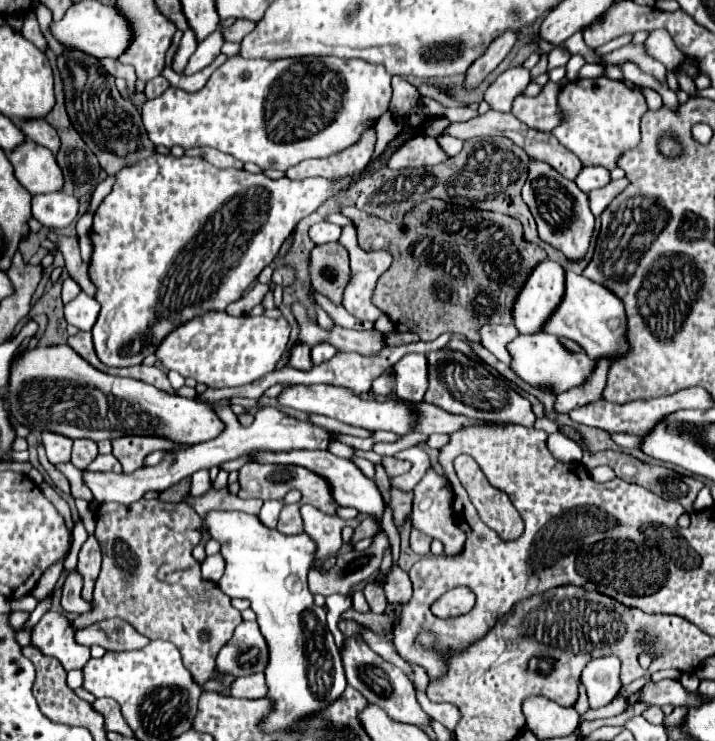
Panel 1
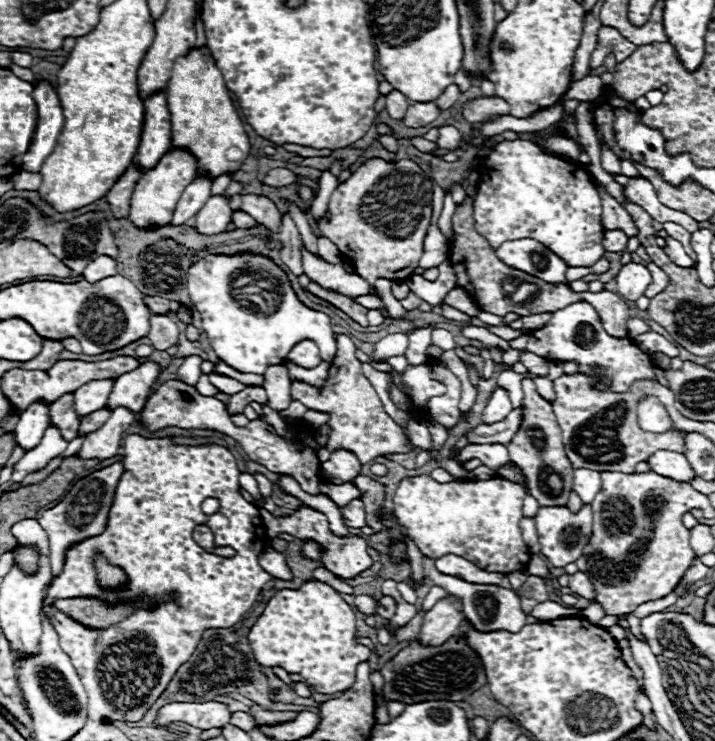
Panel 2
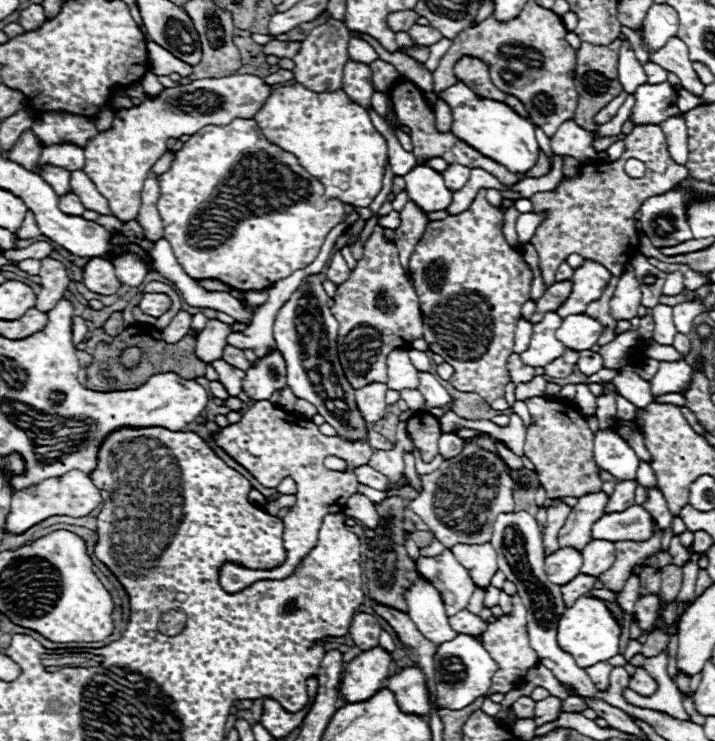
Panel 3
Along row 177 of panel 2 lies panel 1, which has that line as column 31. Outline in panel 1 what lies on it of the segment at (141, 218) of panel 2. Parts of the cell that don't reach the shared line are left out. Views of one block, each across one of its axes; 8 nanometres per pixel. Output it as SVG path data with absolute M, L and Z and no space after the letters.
M28 140L28 146L18 146L18 150L12 150L8 158L14 166L14 176L30 194L38 196L62 190L62 168L54 154L44 146L34 146L34 142Z

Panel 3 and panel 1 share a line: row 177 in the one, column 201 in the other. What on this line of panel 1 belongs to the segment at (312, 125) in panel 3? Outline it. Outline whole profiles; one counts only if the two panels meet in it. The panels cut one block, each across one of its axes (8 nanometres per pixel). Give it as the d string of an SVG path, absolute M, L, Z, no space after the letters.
M208 310L198 318L192 318L178 328L174 328L156 348L156 358L162 362L166 370L176 370L184 378L192 378L208 388L224 388L224 386L244 386L250 384L264 374L272 372L288 346L290 326L284 318L272 320L268 316L230 316L226 312Z

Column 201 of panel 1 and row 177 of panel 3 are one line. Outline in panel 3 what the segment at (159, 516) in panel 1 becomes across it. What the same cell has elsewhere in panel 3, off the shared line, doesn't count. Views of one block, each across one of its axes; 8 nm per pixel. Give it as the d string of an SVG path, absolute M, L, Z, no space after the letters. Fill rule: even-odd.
M660 124L634 126L634 130L624 138L624 142L626 142L626 152L616 162L592 160L588 164L582 164L580 172L574 178L560 180L560 184L554 190L538 192L530 196L534 212L546 214L546 220L536 228L536 234L530 240L530 244L536 248L540 256L540 270L542 270L546 286L554 284L556 268L570 254L592 258L594 262L600 262L602 266L606 266L612 274L602 298L598 298L586 308L586 314L598 318L604 326L598 346L604 346L618 336L616 320L612 318L608 302L614 294L618 276L624 272L624 264L638 252L640 238L638 238L634 214L640 210L646 198L668 192L676 182L688 176L688 168L682 164L676 164L670 158L666 136ZM540 150L536 164L534 164L528 172L516 174L516 176L518 176L518 180L524 180L524 178L540 178L540 176L546 176L546 174L548 174L548 168L550 168L550 160L548 160L548 156ZM628 158L638 158L640 162L646 164L646 174L642 178L630 178L624 172L624 162Z

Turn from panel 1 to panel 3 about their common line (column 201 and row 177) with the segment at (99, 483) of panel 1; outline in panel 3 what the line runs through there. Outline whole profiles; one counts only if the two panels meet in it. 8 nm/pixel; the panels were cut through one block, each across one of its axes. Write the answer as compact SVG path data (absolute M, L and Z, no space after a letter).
M450 164L450 166L442 172L442 176L444 176L446 186L454 192L454 190L460 190L460 188L468 182L468 178L470 178L470 168L460 166L460 164Z

